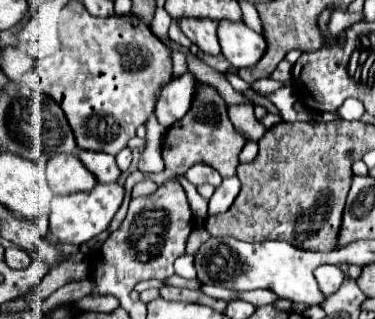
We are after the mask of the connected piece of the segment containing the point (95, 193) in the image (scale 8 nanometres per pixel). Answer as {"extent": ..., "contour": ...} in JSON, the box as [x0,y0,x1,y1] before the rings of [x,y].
{"extent":[49,183,125,245],"contour":[[[109,183],[109,185],[97,185],[91,191],[83,193],[73,193],[73,195],[63,195],[55,197],[51,201],[51,215],[49,215],[49,231],[59,237],[63,243],[71,245],[83,245],[101,231],[105,231],[121,207],[125,197],[125,187],[119,183]]]}

